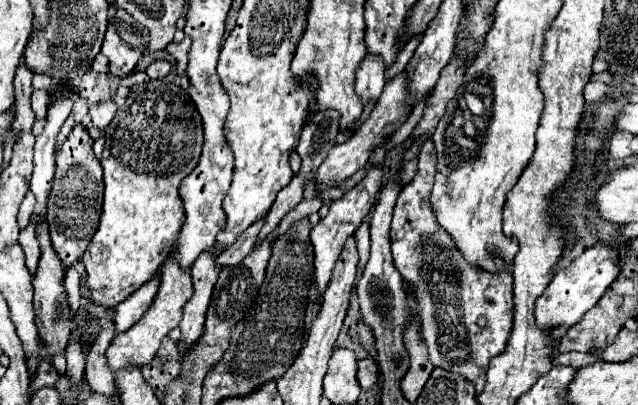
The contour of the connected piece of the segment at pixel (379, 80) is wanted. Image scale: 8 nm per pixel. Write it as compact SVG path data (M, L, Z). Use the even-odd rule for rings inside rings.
M367 54L357 70L355 80L355 90L361 96L363 106L367 106L369 102L377 102L383 86L385 86L385 68L381 64L381 58Z

